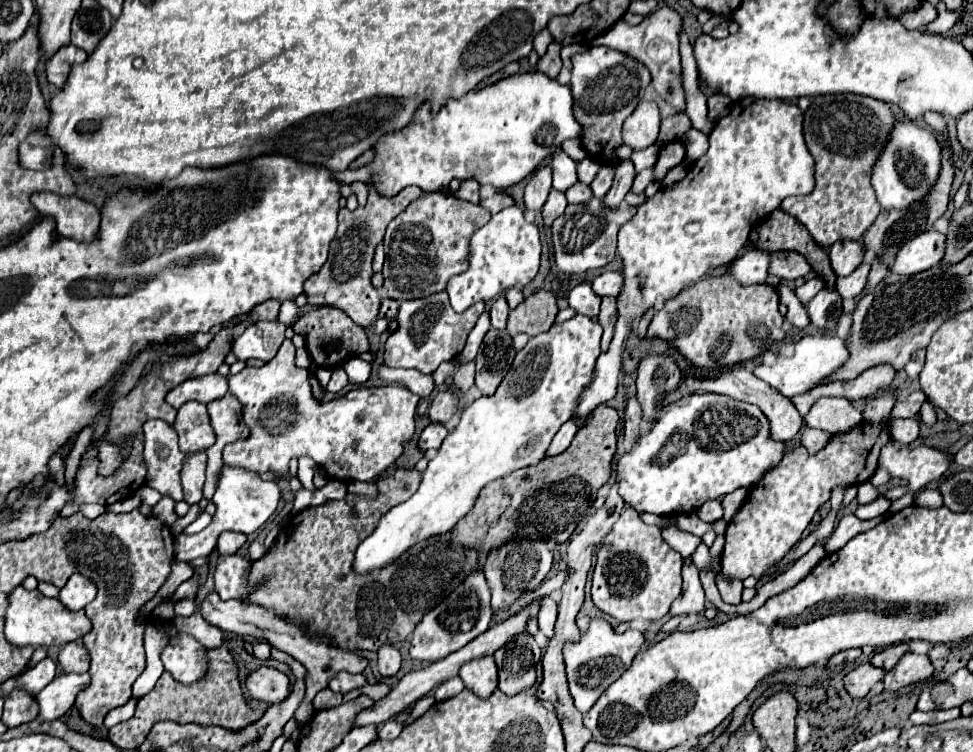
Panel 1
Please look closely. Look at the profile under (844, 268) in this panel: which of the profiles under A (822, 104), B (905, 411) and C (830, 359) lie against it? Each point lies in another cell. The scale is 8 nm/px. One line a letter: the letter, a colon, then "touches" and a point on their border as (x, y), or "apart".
A: touches (843, 240)
B: apart
C: apart

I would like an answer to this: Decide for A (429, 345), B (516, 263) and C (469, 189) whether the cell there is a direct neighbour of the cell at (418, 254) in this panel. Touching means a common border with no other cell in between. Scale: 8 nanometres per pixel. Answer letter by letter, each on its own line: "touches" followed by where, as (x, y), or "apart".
A: touches (422, 297)
B: touches (468, 253)
C: touches (459, 198)

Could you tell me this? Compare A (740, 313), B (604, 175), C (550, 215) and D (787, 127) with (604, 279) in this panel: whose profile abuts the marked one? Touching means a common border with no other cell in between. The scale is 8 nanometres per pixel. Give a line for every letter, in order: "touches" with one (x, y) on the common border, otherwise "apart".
A: apart
B: apart
C: apart
D: touches (621, 284)

